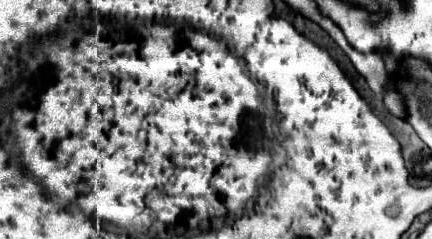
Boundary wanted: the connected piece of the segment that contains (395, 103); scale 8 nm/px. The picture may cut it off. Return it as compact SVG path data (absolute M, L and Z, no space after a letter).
M389 88L385 94L383 94L383 104L387 106L387 110L397 116L397 118L405 118L405 104L403 104L403 96L395 90L395 88Z

